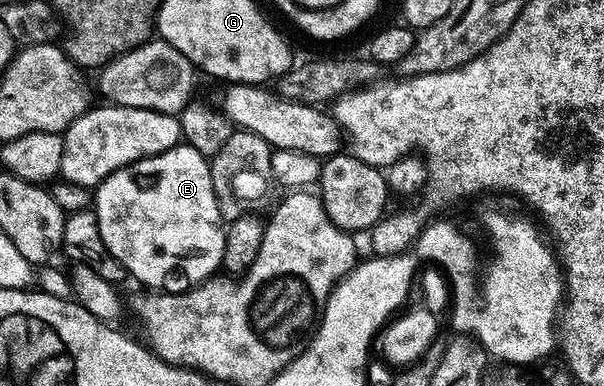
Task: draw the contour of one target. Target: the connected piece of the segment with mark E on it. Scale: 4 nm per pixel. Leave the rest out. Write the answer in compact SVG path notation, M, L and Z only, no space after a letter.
M178 144L171 147L167 152L156 154L150 158L144 158L138 162L131 163L130 166L117 170L111 176L107 176L101 182L101 185L95 190L95 220L99 224L99 236L103 236L103 244L123 264L126 275L130 279L138 278L145 286L149 288L161 288L165 281L174 282L174 287L190 287L198 285L207 278L214 277L222 269L223 248L225 247L225 230L223 229L223 215L221 213L221 204L217 201L217 194L213 191L213 181L209 171L210 159L201 154L195 148Z

